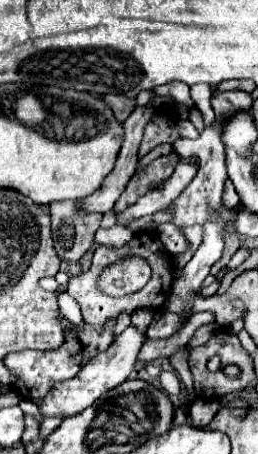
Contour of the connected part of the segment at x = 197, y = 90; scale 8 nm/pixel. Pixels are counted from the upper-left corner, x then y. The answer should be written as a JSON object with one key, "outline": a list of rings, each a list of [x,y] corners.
{"outline":[[[206,83],[196,84],[190,87],[191,98],[193,99],[195,106],[202,113],[202,119],[204,119],[204,125],[206,127],[212,127],[214,123],[214,111],[212,111],[211,98],[211,86]]]}

